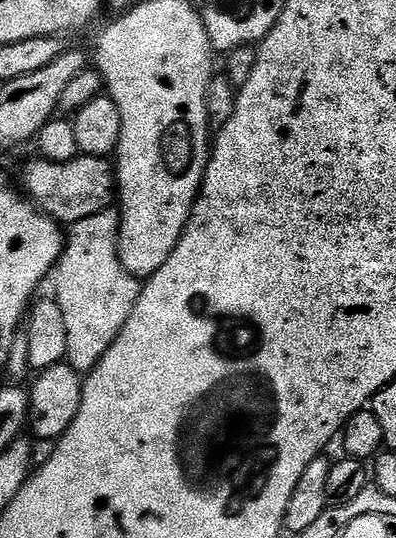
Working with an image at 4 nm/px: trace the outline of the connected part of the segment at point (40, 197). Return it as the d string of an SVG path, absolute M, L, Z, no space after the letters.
M81 153L72 161L63 163L53 163L41 157L34 157L22 171L22 183L21 186L30 202L60 225L83 221L94 213L108 209L116 199L115 164L109 158L101 159Z

